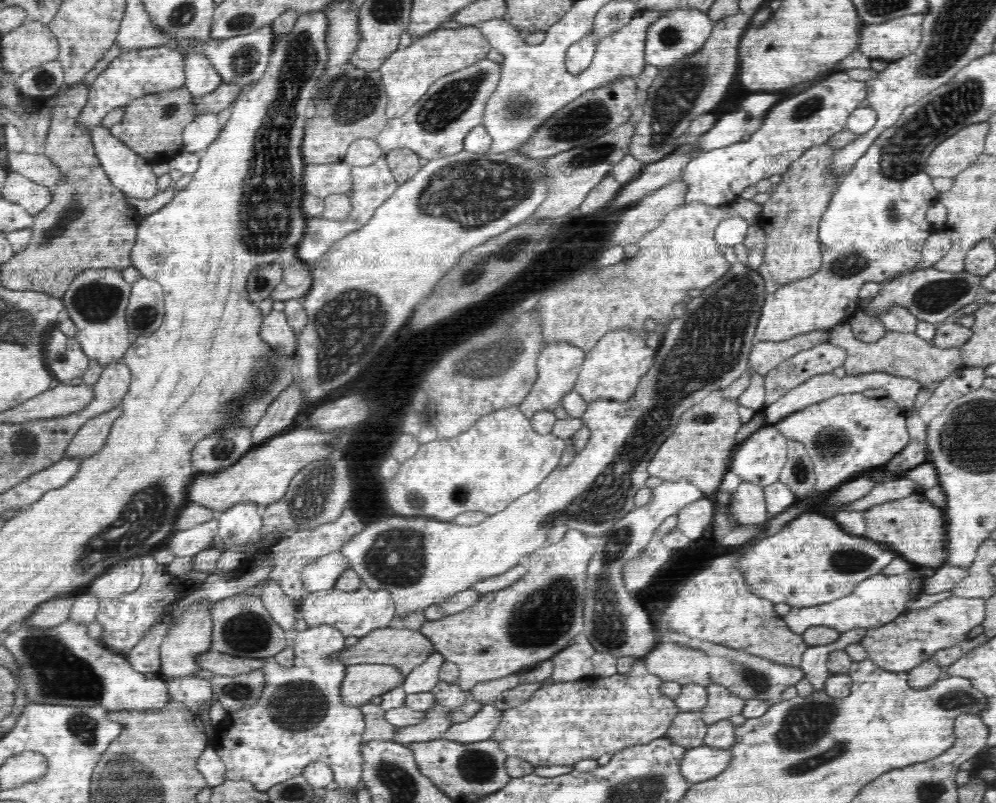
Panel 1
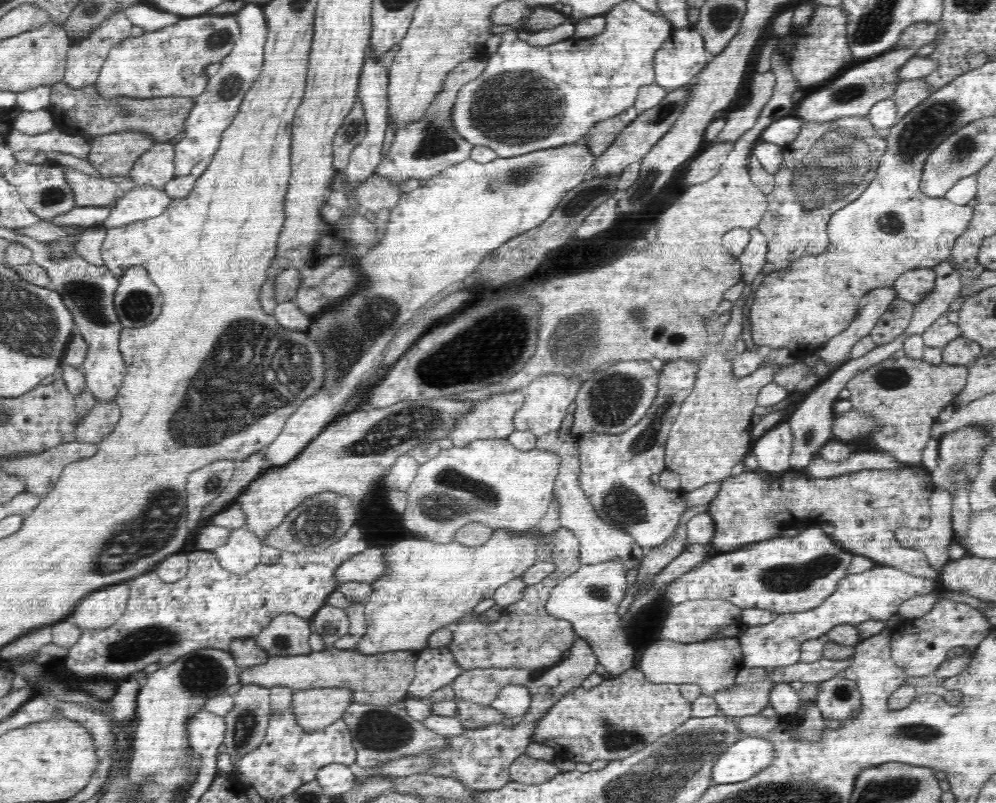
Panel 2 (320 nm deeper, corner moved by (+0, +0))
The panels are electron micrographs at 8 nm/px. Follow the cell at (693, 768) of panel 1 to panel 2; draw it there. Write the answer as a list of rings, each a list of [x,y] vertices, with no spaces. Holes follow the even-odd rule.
[[[743,737],[724,752],[712,768],[716,784],[732,784],[752,778],[774,761],[774,745],[762,737]]]

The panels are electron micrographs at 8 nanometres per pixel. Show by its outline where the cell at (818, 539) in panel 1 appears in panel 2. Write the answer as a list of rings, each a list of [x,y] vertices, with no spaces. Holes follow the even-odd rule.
[[[819,525],[798,536],[772,537],[736,552],[711,554],[696,568],[662,587],[668,604],[687,600],[727,600],[738,608],[761,608],[776,614],[802,612],[820,606],[848,575],[853,553],[845,551]]]

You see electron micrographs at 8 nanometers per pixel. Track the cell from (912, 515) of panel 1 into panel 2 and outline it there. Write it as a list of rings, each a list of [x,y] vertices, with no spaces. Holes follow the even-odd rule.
[[[792,466],[781,473],[769,473],[770,482],[765,482],[762,475],[750,471],[728,477],[722,484],[718,495],[708,505],[708,512],[714,519],[714,538],[710,542],[711,550],[736,550],[746,544],[776,537],[784,528],[796,528],[798,524],[834,525],[832,539],[845,551],[862,555],[880,565],[888,565],[911,576],[935,579],[941,572],[934,570],[927,556],[920,549],[904,547],[897,541],[895,532],[903,526],[924,529],[930,524],[930,496],[938,489],[933,483],[931,471],[918,467],[910,470],[863,470],[830,479],[808,480],[808,473]]]

